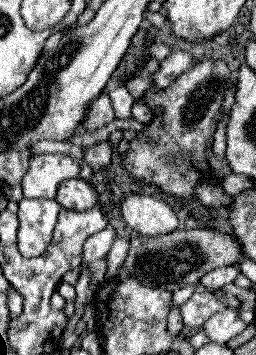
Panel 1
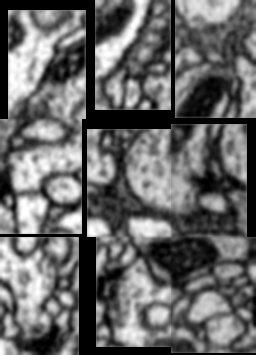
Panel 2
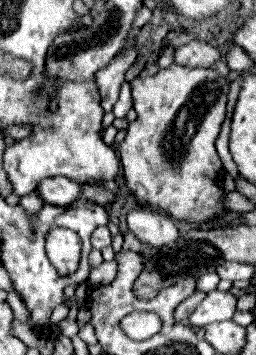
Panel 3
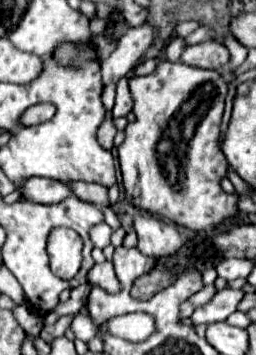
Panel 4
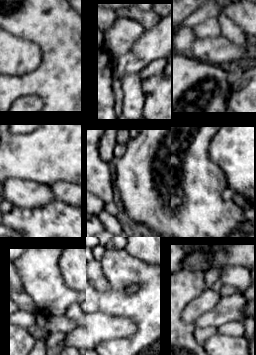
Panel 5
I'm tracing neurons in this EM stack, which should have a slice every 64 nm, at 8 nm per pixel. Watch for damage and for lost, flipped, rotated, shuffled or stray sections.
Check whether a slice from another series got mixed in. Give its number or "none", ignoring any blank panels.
none

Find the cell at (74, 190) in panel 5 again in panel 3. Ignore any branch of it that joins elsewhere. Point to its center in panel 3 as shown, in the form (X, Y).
(91, 192)

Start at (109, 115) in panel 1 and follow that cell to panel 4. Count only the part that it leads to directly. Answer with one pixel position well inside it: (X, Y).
(136, 41)

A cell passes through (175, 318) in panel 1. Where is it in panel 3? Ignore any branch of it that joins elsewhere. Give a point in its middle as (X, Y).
(187, 307)

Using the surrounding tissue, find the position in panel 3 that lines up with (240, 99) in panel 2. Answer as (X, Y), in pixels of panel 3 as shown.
(237, 100)

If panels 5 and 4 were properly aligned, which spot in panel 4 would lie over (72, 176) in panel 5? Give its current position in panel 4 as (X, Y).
(76, 170)

